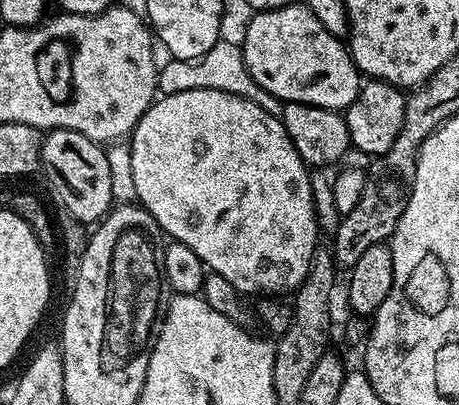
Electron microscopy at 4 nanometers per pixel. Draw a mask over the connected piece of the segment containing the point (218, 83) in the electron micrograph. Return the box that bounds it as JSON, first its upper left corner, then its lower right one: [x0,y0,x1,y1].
[158,38,283,117]

